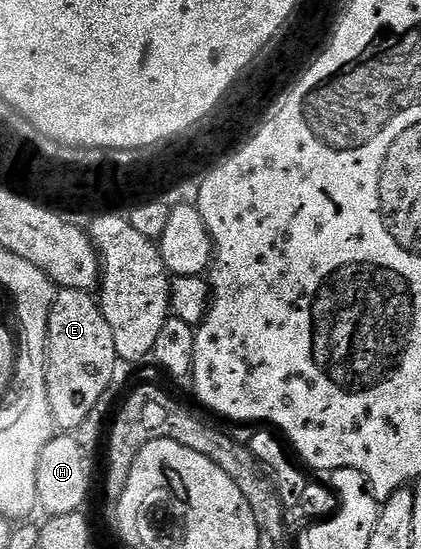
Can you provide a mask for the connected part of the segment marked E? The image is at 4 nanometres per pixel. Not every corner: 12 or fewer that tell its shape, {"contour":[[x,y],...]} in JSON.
{"contour":[[57,290],[48,403],[78,431],[120,368],[93,292]]}

